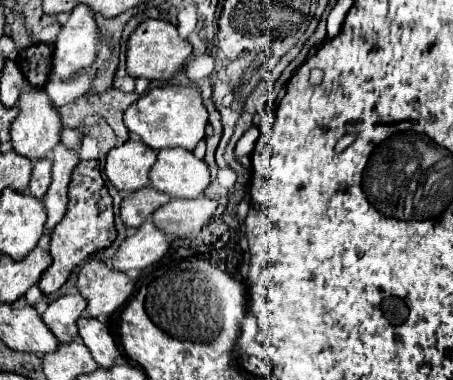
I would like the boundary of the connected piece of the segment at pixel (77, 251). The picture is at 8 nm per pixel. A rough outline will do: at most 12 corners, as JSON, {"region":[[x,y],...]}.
{"region":[[98,160],[72,172],[66,216],[52,230],[54,294],[86,258],[116,240]]}

